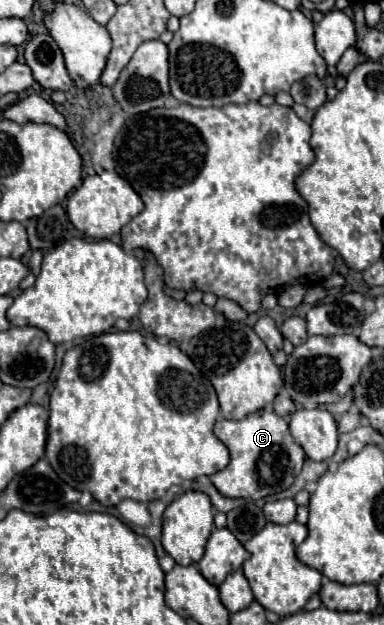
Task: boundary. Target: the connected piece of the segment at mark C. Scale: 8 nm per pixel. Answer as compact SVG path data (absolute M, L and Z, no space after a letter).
M263 408L245 416L241 420L219 418L213 428L215 436L229 448L231 462L211 476L211 482L227 498L265 498L267 494L277 494L287 490L295 476L301 472L305 462L303 448L293 440L287 422L273 412L273 408Z

